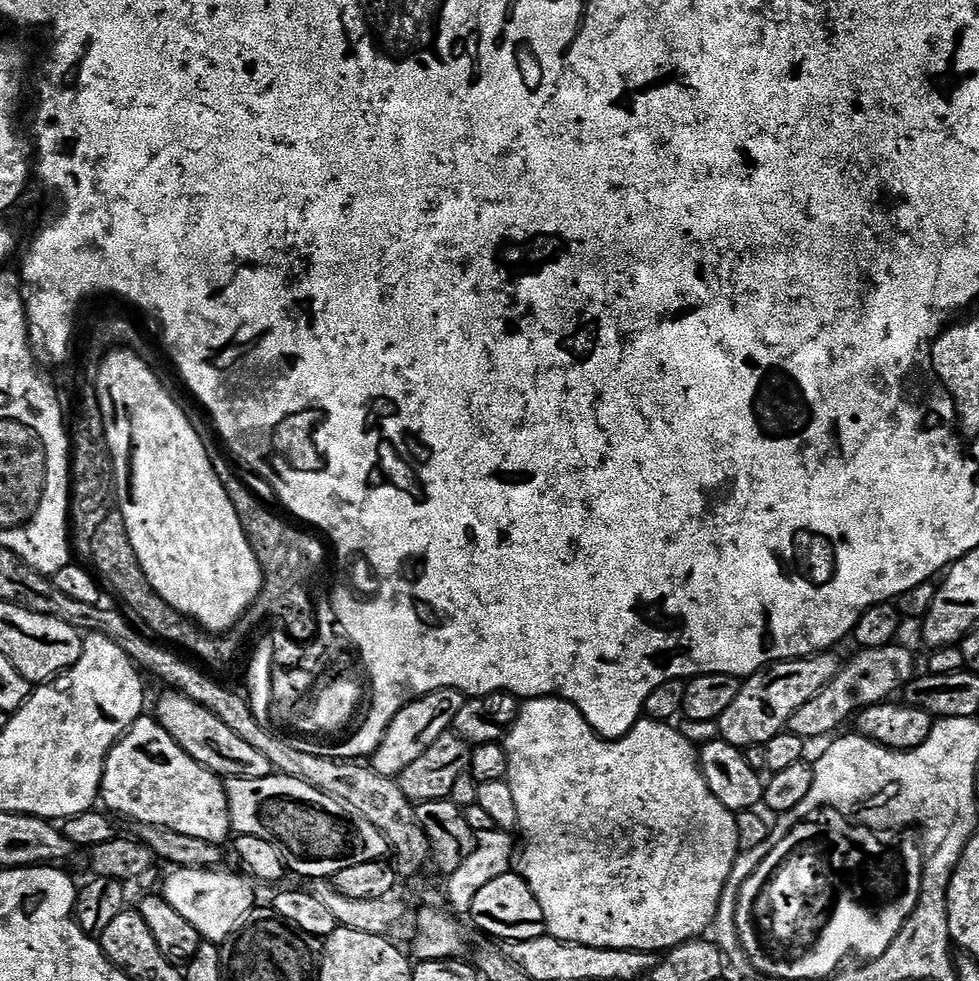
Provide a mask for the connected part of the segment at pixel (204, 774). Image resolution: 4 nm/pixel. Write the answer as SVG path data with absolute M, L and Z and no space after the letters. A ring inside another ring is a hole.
M148 714L134 721L104 759L100 800L109 813L117 817L129 816L137 825L154 824L218 845L223 845L224 839L233 835L224 780L194 762L194 758L190 758L190 754L186 754L186 750Z

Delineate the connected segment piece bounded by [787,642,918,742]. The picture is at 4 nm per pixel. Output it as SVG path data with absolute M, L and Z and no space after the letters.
M893 642L881 648L865 648L857 651L852 661L845 663L835 678L794 718L790 718L787 731L801 736L806 742L812 742L819 736L831 737L835 728L851 721L861 708L869 708L871 704L883 704L889 698L901 691L917 675L916 660L908 648L903 648L900 642Z

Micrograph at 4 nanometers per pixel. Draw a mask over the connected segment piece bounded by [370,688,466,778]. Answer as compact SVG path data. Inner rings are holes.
M443 688L412 700L384 731L378 750L370 757L371 768L383 776L399 777L400 772L410 766L410 762L426 754L426 750L430 750L430 746L434 746L434 742L438 742L438 738L442 738L442 734L455 725L456 715L458 710L462 710L465 699L464 693L457 688Z

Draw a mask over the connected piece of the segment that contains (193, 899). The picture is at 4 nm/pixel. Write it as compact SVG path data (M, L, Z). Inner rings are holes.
M220 866L176 868L169 871L172 873L162 889L164 900L170 902L170 906L174 906L174 910L178 910L178 914L182 914L182 918L186 918L190 926L194 926L194 930L198 930L201 941L208 941L217 946L232 939L237 929L249 919L247 916L256 904L256 892L252 889L253 881L239 871L223 872L224 870Z

